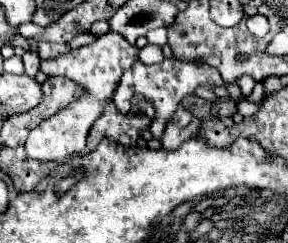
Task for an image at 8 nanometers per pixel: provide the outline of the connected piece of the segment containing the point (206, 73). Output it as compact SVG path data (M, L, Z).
M165 58L161 64L151 64L151 66L147 66L147 64L143 64L143 62L137 60L137 62L121 76L121 84L117 86L117 92L115 92L115 96L113 96L113 102L115 102L115 106L117 106L119 112L129 112L129 110L131 110L131 100L133 100L133 96L137 96L137 94L145 96L145 100L149 100L149 102L153 104L153 108L155 108L155 118L153 118L149 130L151 130L153 138L159 140L161 134L163 134L163 130L165 130L165 124L169 122L169 118L171 118L171 114L175 112L175 108L179 106L179 102L181 102L185 96L195 94L195 90L197 90L199 86L211 90L211 88L217 88L217 86L225 88L227 82L221 78L221 74L219 74L213 66L207 66L207 64L197 66L197 64L193 64L193 62L183 62L183 60Z

